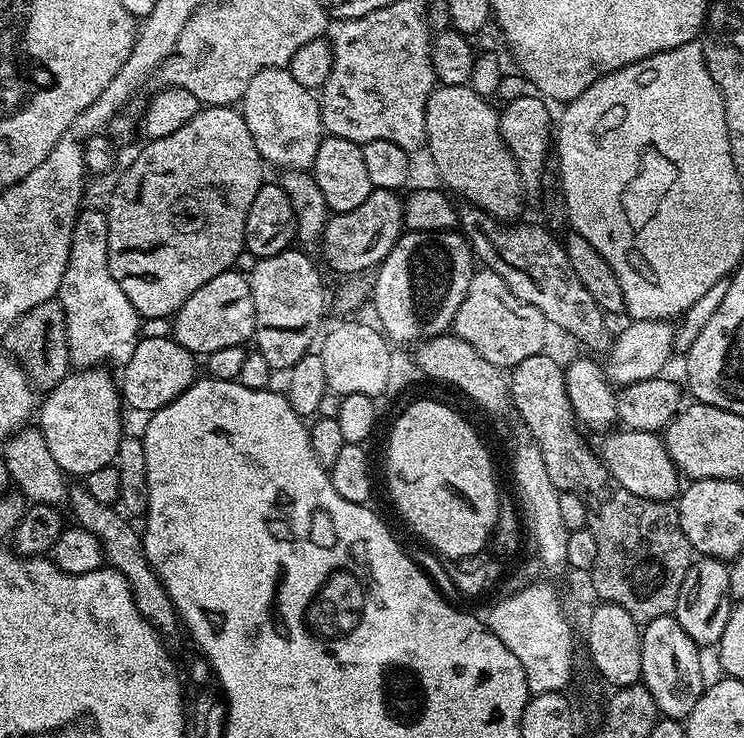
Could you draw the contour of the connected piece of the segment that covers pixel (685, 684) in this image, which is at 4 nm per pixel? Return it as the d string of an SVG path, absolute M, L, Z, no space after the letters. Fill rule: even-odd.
M675 615L654 618L650 623L643 625L640 641L642 642L640 679L646 690L650 690L650 698L654 698L657 713L669 720L687 721L706 687L704 664L700 661L701 645L694 643L690 634L686 634L686 630L678 626Z

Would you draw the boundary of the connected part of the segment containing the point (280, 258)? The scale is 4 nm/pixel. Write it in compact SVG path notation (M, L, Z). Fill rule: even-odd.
M296 251L259 257L253 272L247 275L256 315L254 348L274 370L292 368L317 343L322 332L324 280L315 262L306 253Z

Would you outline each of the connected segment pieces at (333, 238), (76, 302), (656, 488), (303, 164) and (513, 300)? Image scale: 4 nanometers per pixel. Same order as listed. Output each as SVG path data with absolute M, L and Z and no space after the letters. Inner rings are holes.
M373 188L370 198L362 206L349 212L329 215L319 237L318 248L324 251L324 260L336 272L364 272L375 269L390 254L404 228L404 205L401 197L390 190Z
M85 207L76 217L76 225L70 238L70 256L66 262L66 274L62 274L62 286L58 299L66 318L66 338L72 359L71 367L76 370L97 366L123 366L130 360L134 348L142 337L142 317L136 308L122 294L122 286L114 282L108 265L108 218L103 211Z
M612 430L598 447L598 455L610 470L613 478L630 494L638 494L638 498L671 501L681 491L682 473L670 458L663 439L655 432L639 432L638 430Z
M287 67L267 68L254 74L254 78L250 78L250 86L246 86L242 111L246 126L254 138L254 146L258 146L258 154L265 162L269 165L277 164L280 170L311 169L318 154L318 146L325 135L324 123L320 120L320 101L312 90L300 86L294 80Z
M481 267L473 271L466 298L462 298L462 306L458 306L452 320L451 331L458 338L470 342L470 346L474 346L474 350L478 350L478 354L495 368L511 370L518 362L536 356L536 349L543 340L543 317L534 306L530 306L530 302L522 302L522 298L518 298L502 278L498 278L498 274Z

